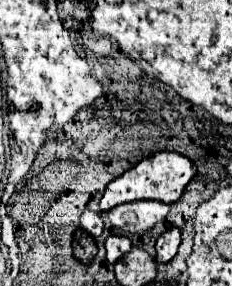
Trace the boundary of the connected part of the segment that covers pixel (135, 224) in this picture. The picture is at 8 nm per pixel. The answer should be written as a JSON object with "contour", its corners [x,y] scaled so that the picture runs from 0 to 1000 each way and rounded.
{"contour":[[[603,699],[603,706],[560,706],[560,713],[517,713],[466,741],[466,769],[483,776],[491,804],[517,818],[621,818],[664,797],[672,776],[716,762],[733,720],[664,699]]]}

